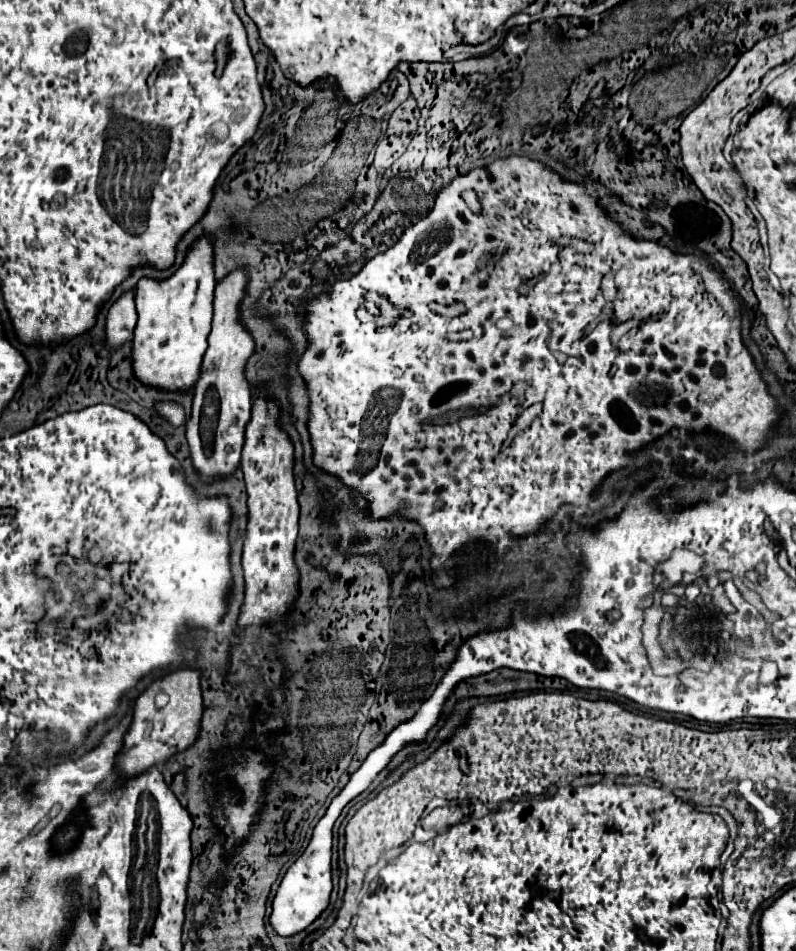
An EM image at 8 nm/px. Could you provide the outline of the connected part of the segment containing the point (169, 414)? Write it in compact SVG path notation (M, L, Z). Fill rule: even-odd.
M158 403L156 405L158 413L162 413L172 425L182 425L186 419L184 419L184 409L176 403Z

